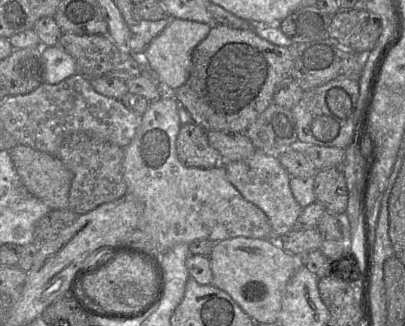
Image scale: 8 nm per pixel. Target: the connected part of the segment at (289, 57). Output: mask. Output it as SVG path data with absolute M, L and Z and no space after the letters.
M213 24L207 37L193 51L189 78L173 91L173 97L189 113L191 122L203 130L245 133L273 102L277 85L288 77L292 77L293 68L294 47L275 45L260 37L253 28L242 30L223 24Z

